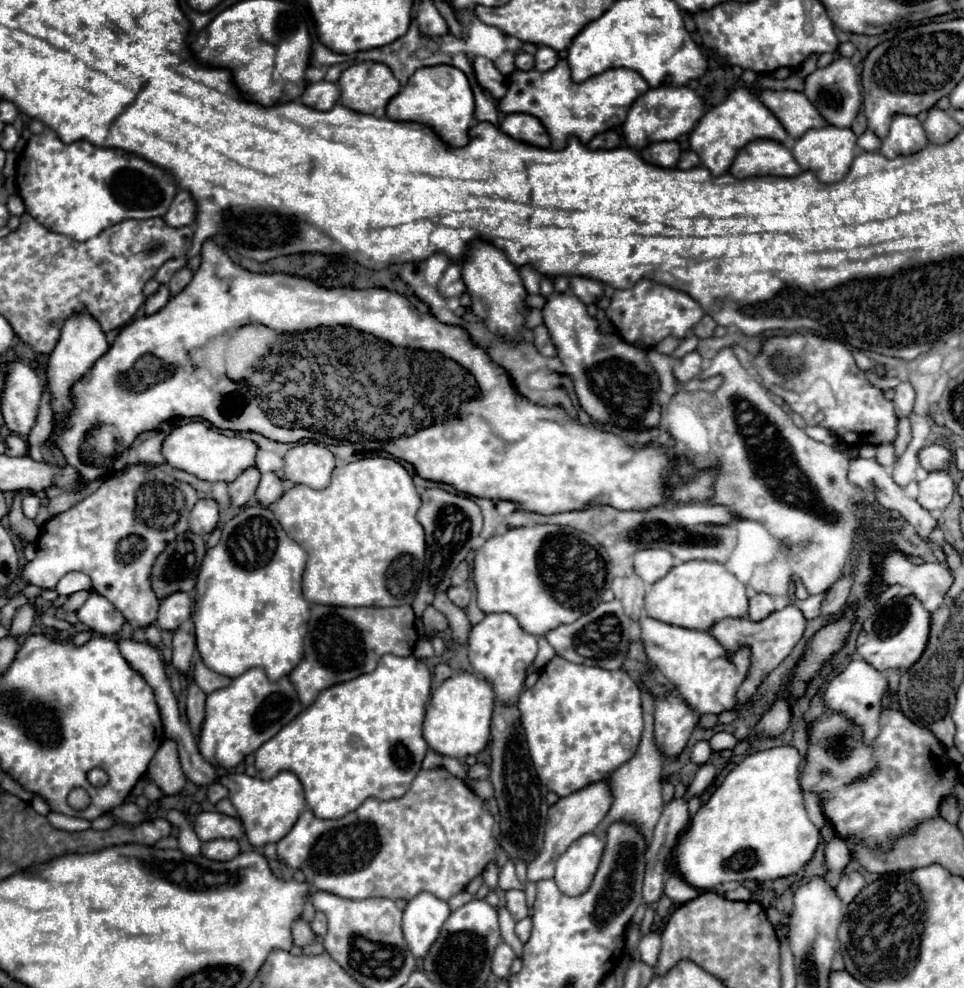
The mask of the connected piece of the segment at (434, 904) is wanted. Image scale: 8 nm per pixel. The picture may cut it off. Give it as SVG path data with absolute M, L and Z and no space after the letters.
M422 892L408 902L402 918L402 930L414 958L426 958L448 916L448 904L432 894Z

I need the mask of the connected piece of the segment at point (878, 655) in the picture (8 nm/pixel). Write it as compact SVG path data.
M916 596L892 598L882 604L874 616L864 622L864 628L858 636L858 654L872 664L876 670L884 672L888 668L910 668L920 660L930 638L932 614Z

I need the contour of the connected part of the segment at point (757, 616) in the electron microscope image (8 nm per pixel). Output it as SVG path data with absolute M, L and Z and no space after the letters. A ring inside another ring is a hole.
M756 594L756 596L750 598L750 612L748 612L750 614L750 620L760 622L760 620L768 618L774 610L776 608L774 608L772 596L768 596L768 594Z

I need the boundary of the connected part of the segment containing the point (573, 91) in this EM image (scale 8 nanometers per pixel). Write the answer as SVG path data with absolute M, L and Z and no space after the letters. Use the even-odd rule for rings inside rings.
M558 60L558 64L548 72L514 70L508 76L508 92L498 102L498 108L504 114L524 112L536 116L544 128L548 128L548 134L552 136L552 148L562 150L572 136L582 144L588 144L596 134L620 128L632 102L648 90L650 86L646 80L638 72L626 68L612 68L588 78L582 84L576 84L570 78L566 60Z

